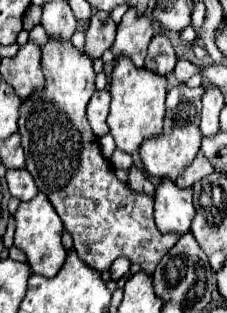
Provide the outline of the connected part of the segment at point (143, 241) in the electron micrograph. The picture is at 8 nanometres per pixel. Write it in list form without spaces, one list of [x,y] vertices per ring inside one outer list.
[[[50,36],[48,42],[42,46],[42,72],[44,72],[44,92],[36,92],[36,96],[30,96],[20,106],[18,132],[26,154],[26,170],[32,174],[38,190],[48,196],[64,228],[72,234],[78,256],[88,266],[104,272],[112,266],[112,262],[118,256],[128,256],[132,264],[140,264],[146,274],[152,274],[162,256],[176,244],[178,238],[172,234],[158,232],[152,216],[154,198],[148,194],[134,192],[128,184],[116,178],[112,162],[104,160],[100,144],[92,136],[92,128],[88,128],[86,104],[96,90],[94,86],[96,74],[92,70],[92,60],[82,52],[78,52],[72,46],[72,42]]]

